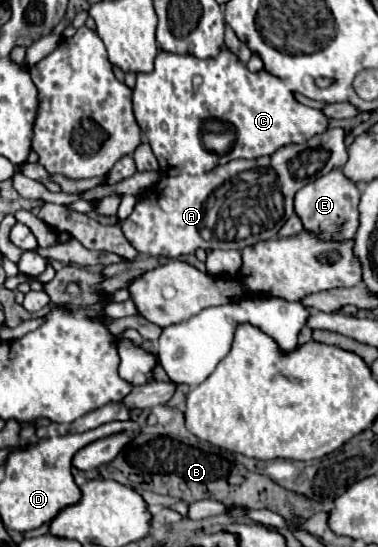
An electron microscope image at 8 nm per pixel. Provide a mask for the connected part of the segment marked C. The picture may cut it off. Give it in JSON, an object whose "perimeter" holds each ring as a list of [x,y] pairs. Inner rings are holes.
{"perimeter":[[[223,49],[215,59],[177,57],[175,53],[161,51],[155,59],[155,69],[151,73],[137,75],[137,85],[133,89],[133,111],[163,173],[201,175],[201,173],[215,169],[221,163],[225,165],[233,159],[265,157],[265,155],[275,153],[283,145],[305,143],[313,135],[323,133],[327,129],[327,117],[319,109],[309,109],[301,105],[293,94],[295,93],[285,83],[281,83],[281,79],[273,77],[271,73],[265,73],[265,71],[251,73],[227,49]],[[207,121],[223,121],[235,127],[235,143],[231,145],[231,151],[227,151],[225,155],[207,151],[203,147],[201,129],[203,129],[203,123]]]}

